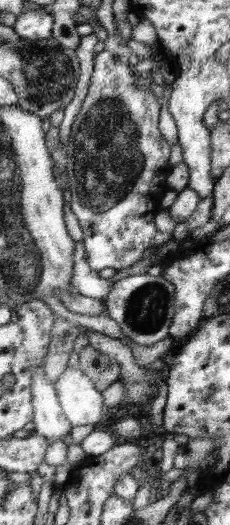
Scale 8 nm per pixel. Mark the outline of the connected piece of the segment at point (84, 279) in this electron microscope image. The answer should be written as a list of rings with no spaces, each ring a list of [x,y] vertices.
[[[76,242],[74,253],[75,276],[72,278],[72,285],[76,293],[83,294],[96,300],[105,300],[108,293],[113,289],[114,282],[99,276],[98,272],[89,266],[83,242]]]

